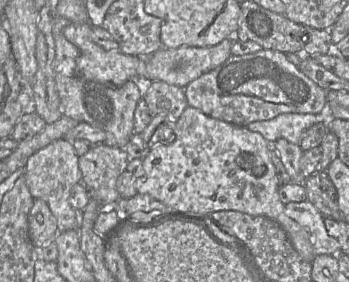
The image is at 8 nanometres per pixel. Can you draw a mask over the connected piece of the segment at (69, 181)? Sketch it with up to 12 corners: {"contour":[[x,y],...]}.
{"contour":[[68,139],[29,157],[25,181],[44,200],[59,232],[80,230],[69,201],[82,182]]}

